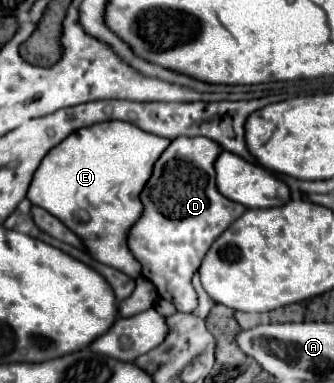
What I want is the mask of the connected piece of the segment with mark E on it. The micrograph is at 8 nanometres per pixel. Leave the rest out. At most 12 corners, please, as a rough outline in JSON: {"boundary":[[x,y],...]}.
{"boundary":[[130,122],[80,128],[28,200],[102,264],[138,278],[128,230],[170,140]]}

